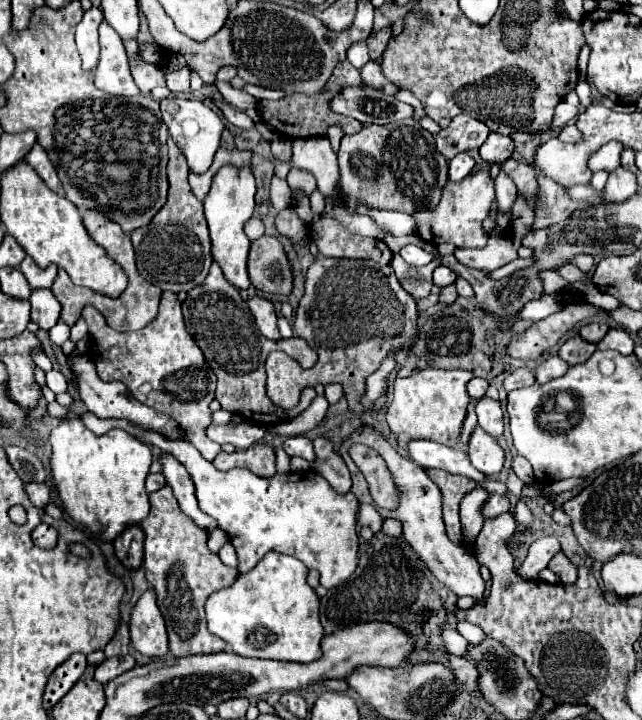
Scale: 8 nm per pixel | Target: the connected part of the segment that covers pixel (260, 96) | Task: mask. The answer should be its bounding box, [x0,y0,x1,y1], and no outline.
[243,84,286,101]

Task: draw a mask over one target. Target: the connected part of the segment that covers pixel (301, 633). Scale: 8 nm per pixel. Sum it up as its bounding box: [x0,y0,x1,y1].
[205,552,323,662]

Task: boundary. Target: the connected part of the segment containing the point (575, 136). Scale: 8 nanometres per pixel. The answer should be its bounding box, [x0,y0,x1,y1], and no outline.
[559,124,582,143]

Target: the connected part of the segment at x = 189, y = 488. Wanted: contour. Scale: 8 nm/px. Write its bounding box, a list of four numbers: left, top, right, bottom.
[161,454,217,532]

